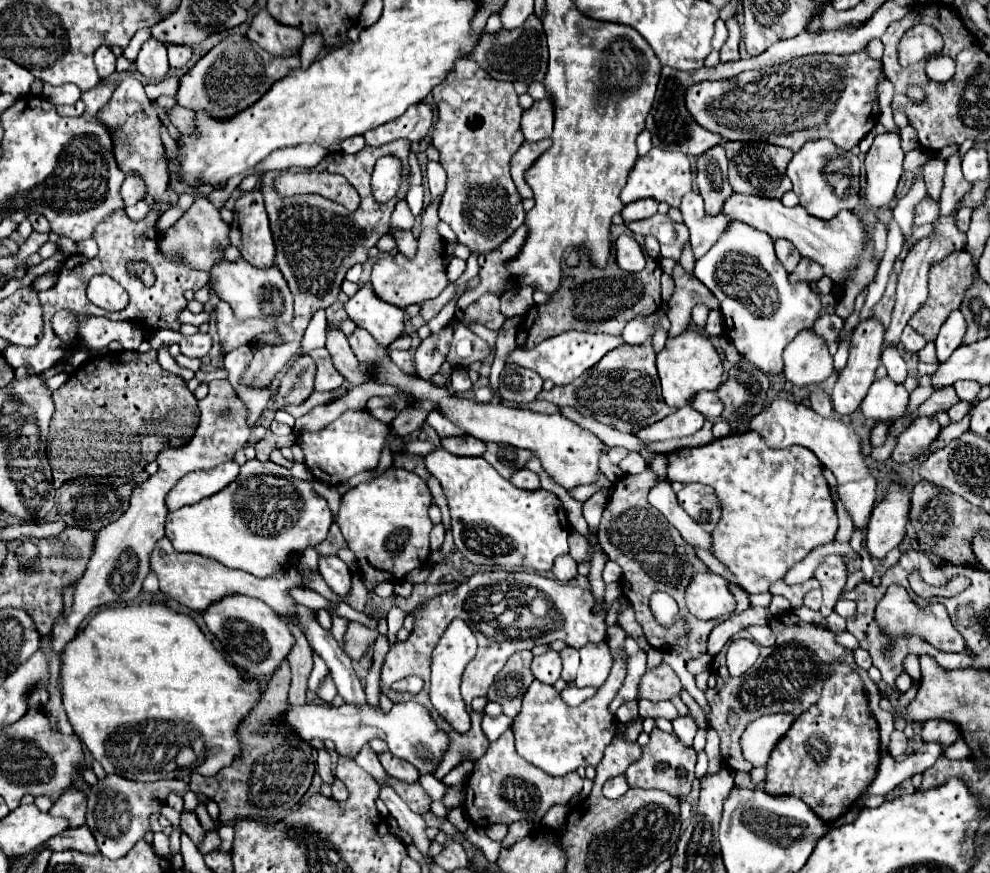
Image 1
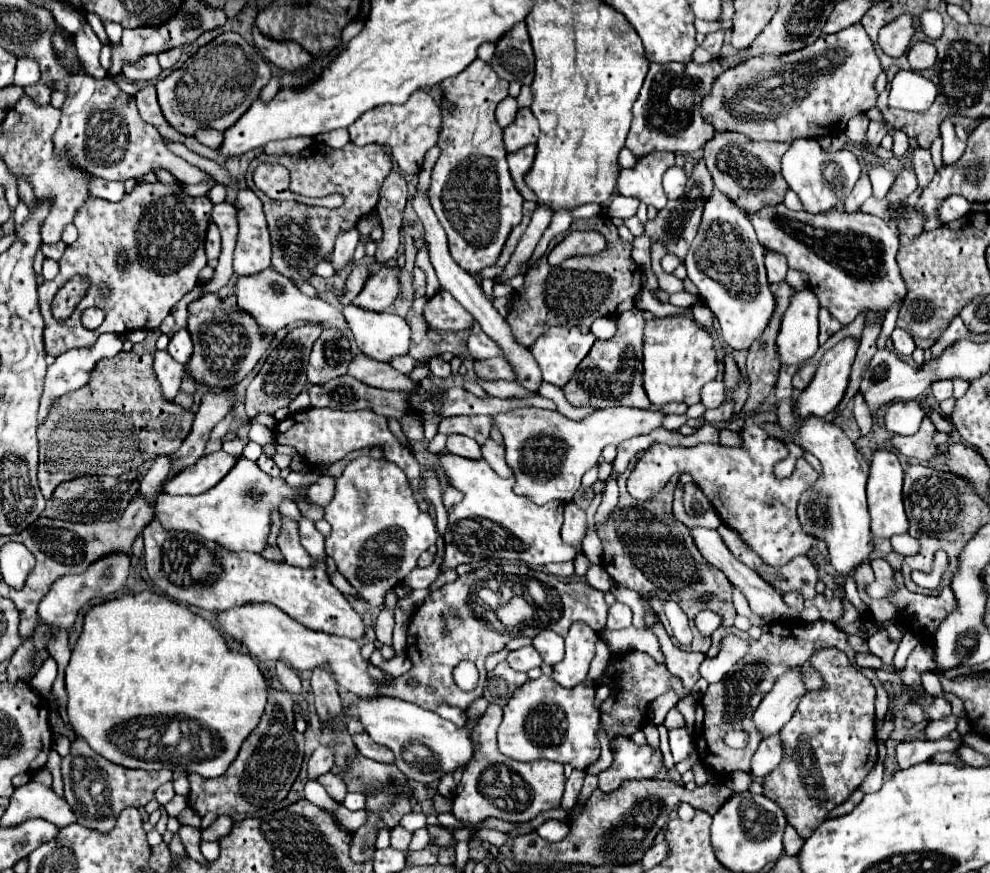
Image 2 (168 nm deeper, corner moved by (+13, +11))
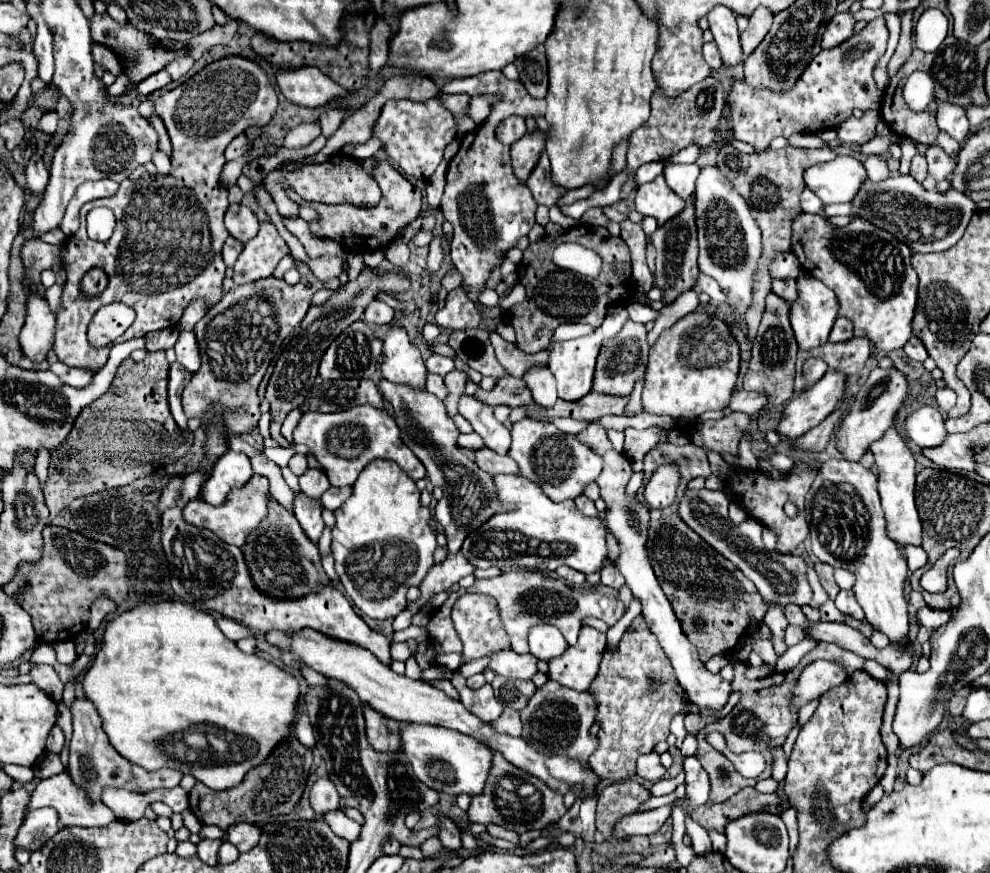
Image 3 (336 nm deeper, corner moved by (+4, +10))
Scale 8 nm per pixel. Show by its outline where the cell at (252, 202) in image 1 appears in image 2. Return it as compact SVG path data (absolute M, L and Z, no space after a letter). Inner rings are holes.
M238 189L234 203L238 217L238 243L234 251L234 273L254 275L270 267L270 233L262 201L252 189Z

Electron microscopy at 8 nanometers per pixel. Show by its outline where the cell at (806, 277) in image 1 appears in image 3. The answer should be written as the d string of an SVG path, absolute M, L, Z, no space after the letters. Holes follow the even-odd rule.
M773 292L767 296L767 308L763 312L763 320L759 324L751 360L749 360L749 372L743 378L745 390L763 392L769 396L767 408L781 406L789 398L793 398L793 378L795 378L795 356L797 356L797 342L789 324L789 304L783 302Z

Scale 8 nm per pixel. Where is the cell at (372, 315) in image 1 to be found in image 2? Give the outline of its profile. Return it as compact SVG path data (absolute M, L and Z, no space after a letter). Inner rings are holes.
M348 303L342 313L362 353L378 361L408 353L410 327L400 315L388 311L370 313L370 309L358 309L354 303Z

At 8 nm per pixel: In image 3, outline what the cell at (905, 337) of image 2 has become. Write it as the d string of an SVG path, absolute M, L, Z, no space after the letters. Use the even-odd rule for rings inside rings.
M911 336L911 340L905 344L905 354L909 356L909 358L913 358L913 360L917 360L917 362L925 362L927 360L927 350L925 350L925 346L923 346L923 342L917 338L917 336Z

